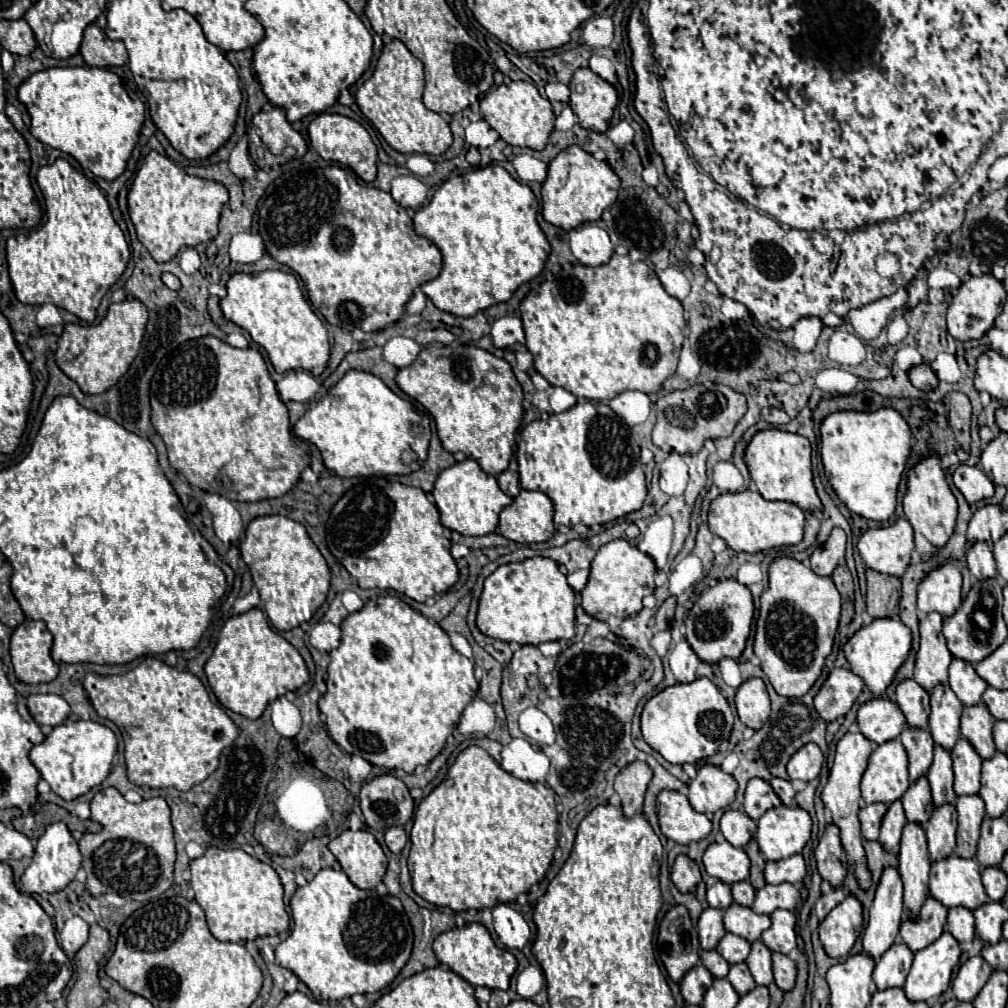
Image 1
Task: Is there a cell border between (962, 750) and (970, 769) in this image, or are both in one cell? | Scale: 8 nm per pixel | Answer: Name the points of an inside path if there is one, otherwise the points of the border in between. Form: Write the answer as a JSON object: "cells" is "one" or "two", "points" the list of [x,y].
{"cells":"one","points":[[968,758]]}

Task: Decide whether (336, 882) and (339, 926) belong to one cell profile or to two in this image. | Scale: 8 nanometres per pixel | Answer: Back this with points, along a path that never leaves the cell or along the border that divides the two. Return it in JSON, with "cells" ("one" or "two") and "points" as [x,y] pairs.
{"cells":"one","points":[[336,904]]}

